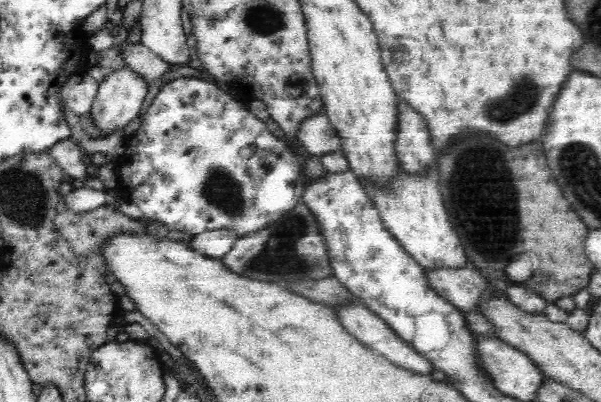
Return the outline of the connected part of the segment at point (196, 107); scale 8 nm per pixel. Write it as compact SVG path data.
M182 76L168 82L160 88L156 97L150 103L148 110L141 118L140 128L134 131L132 139L134 142L124 140L124 153L115 158L116 167L118 167L118 194L123 200L134 202L142 211L143 217L151 220L159 220L168 226L172 231L188 233L189 235L201 234L202 232L214 230L232 230L240 238L260 232L264 228L269 228L281 216L297 207L306 186L303 165L301 165L296 156L283 139L278 139L267 127L266 122L254 115L245 102L242 102L234 93L225 90L223 87L210 84L204 80Z

